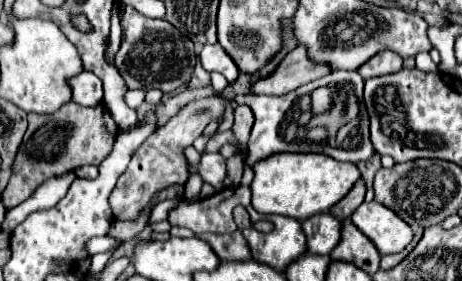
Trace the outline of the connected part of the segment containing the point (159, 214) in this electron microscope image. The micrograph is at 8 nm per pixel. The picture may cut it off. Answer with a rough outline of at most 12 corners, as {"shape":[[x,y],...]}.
{"shape":[[184,198],[164,200],[154,208],[150,222],[164,220],[176,202]]}

